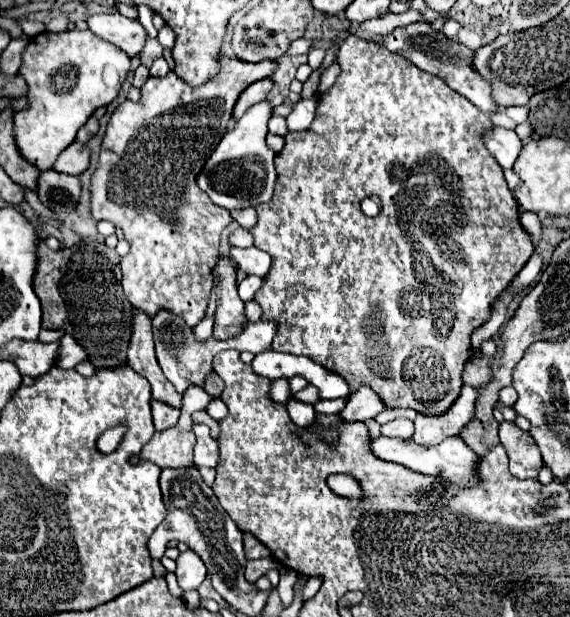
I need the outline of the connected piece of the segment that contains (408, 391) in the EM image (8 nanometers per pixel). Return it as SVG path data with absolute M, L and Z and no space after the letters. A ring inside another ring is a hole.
M349 35L339 47L337 63L341 73L335 85L321 95L317 117L311 129L285 135L285 147L275 157L275 167L279 173L275 195L269 203L257 207L259 221L251 229L251 235L255 239L255 247L271 255L271 269L265 275L259 293L255 295L255 301L263 309L261 319L277 323L273 351L307 355L325 369L341 375L347 381L351 393L355 393L361 385L371 387L387 409L409 407L421 415L435 417L445 413L453 405L455 397L459 397L459 389L463 385L463 367L473 353L469 335L489 319L495 297L515 279L515 275L533 255L535 247L529 233L519 223L519 203L513 199L499 163L493 155L487 153L487 147L483 145L485 129L493 127L485 113L481 113L463 95L449 89L447 83L439 77L421 71L411 61L383 49L379 43ZM371 195L381 197L383 203L383 209L377 217L367 217L359 207L359 203Z

